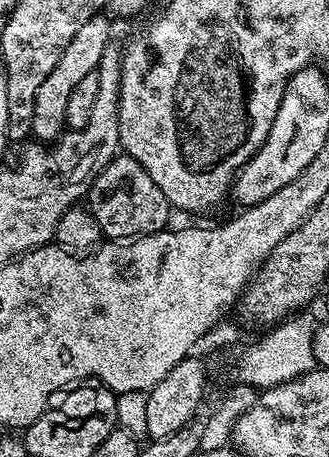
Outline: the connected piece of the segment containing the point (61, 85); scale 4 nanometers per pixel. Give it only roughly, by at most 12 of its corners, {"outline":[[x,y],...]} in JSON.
{"outline":[[110,19],[87,20],[35,92],[31,134],[65,133],[73,89],[97,72]]}

